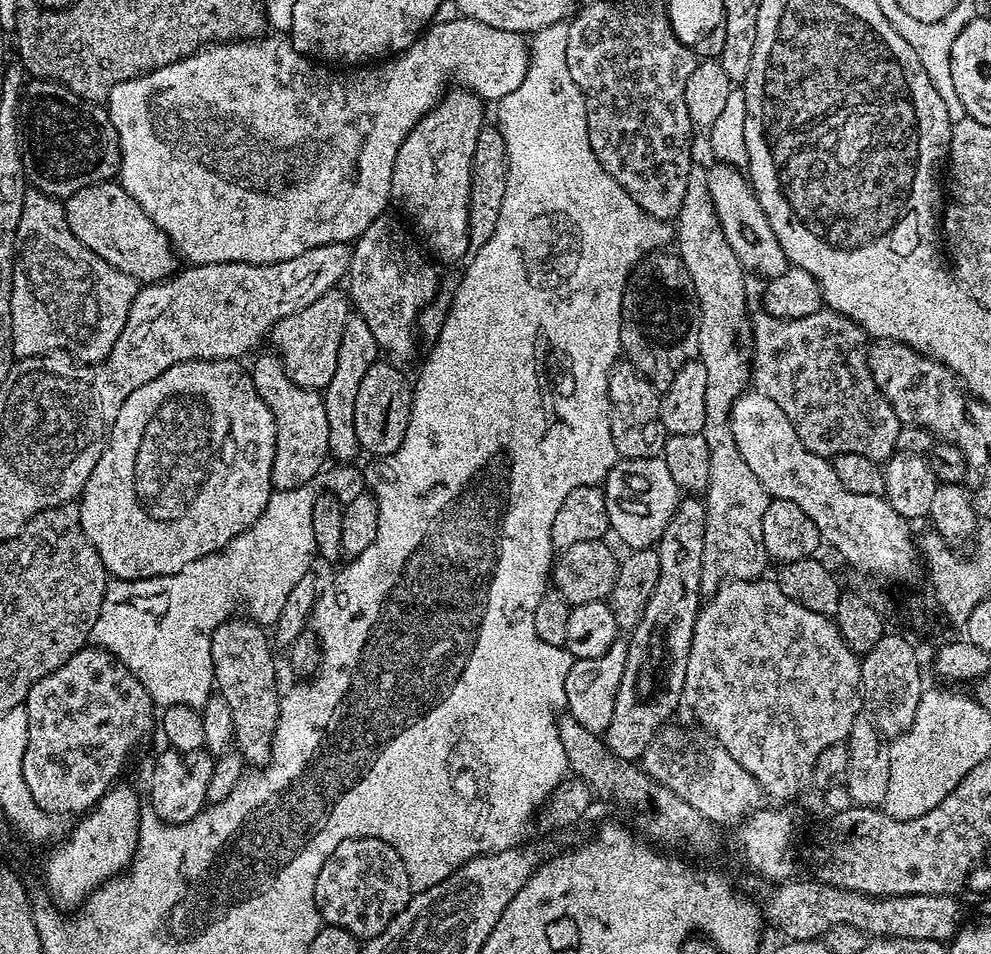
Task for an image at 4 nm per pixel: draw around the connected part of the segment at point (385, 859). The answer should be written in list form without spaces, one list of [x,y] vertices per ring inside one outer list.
[[[351,836],[326,858],[314,886],[316,908],[325,925],[333,924],[358,938],[371,938],[387,926],[408,905],[413,896],[406,866],[397,850],[372,836]]]

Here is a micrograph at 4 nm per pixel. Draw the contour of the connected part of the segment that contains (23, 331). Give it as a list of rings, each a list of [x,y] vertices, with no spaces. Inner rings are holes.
[[[30,190],[22,202],[10,294],[10,322],[14,322],[14,354],[18,358],[37,356],[39,352],[52,352],[56,348],[67,349],[72,346],[68,344],[85,344],[92,348],[96,355],[93,357],[107,357],[118,334],[122,334],[122,326],[126,326],[129,308],[138,291],[133,276],[118,271],[76,237],[74,230],[70,230],[64,206],[63,199],[55,200],[36,190]]]

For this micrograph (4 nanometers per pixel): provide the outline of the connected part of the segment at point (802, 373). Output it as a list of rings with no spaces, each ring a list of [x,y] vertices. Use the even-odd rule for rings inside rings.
[[[768,315],[768,324],[764,324],[764,340],[760,340],[760,360],[750,360],[751,383],[754,388],[756,384],[758,391],[768,392],[772,388],[772,376],[796,376],[796,412],[791,413],[791,420],[798,438],[813,455],[835,458],[842,454],[862,454],[862,458],[883,462],[897,451],[896,439],[902,425],[868,372],[866,333],[848,316],[824,315],[806,318]]]

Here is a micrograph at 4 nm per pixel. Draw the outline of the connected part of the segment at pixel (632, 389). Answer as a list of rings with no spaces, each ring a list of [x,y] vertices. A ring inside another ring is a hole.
[[[630,363],[612,365],[612,373],[608,376],[608,421],[617,457],[637,460],[661,455],[666,433],[660,421],[657,389]]]

